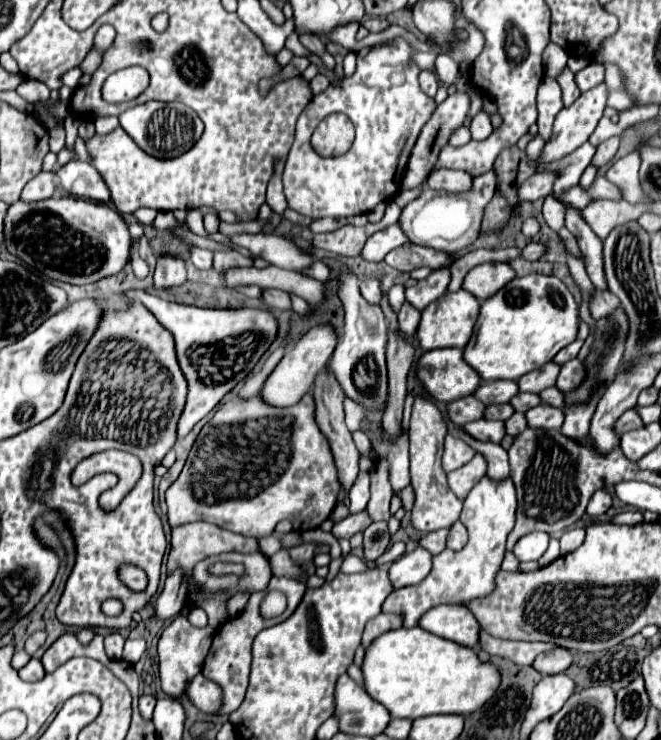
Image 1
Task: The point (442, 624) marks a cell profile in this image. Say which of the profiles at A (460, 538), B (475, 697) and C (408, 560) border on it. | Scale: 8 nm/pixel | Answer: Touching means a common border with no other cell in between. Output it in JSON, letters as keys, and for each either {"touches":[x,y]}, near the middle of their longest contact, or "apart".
{"A":"apart","B":{"touches":[444,637]},"C":"apart"}

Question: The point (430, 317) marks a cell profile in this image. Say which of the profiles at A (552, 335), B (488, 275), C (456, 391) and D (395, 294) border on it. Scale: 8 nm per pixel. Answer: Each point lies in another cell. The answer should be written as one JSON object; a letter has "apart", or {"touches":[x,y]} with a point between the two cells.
{"A":{"touches":[474,327]},"B":{"touches":[472,294]},"C":{"touches":[444,347]},"D":"apart"}

